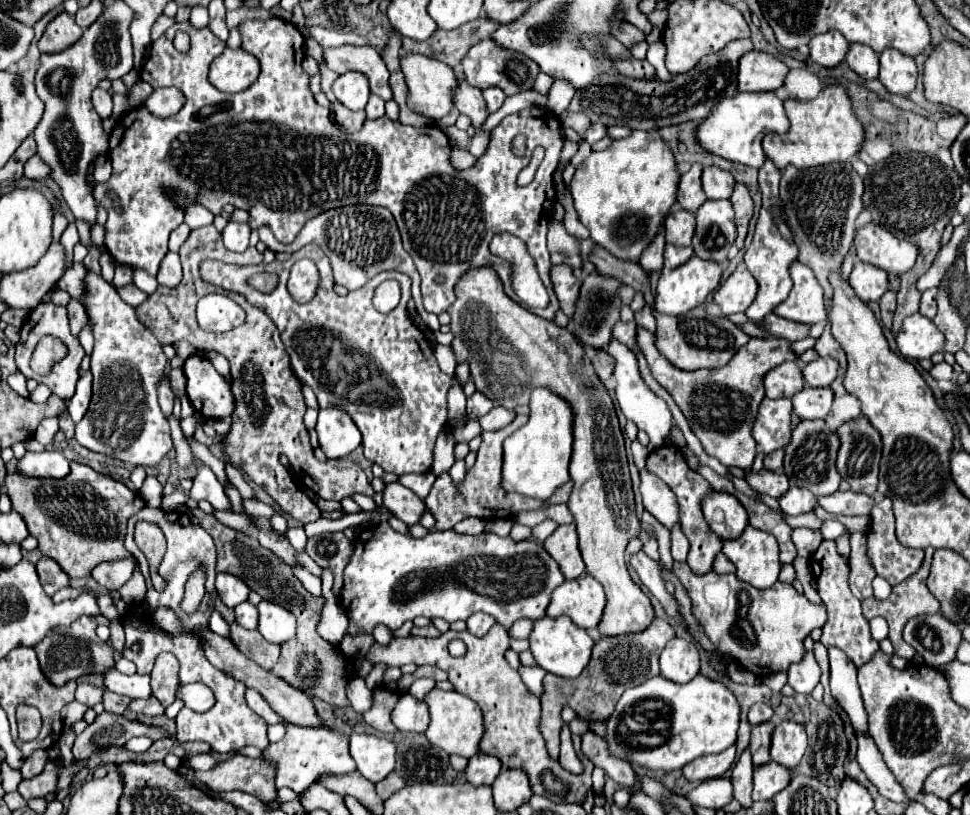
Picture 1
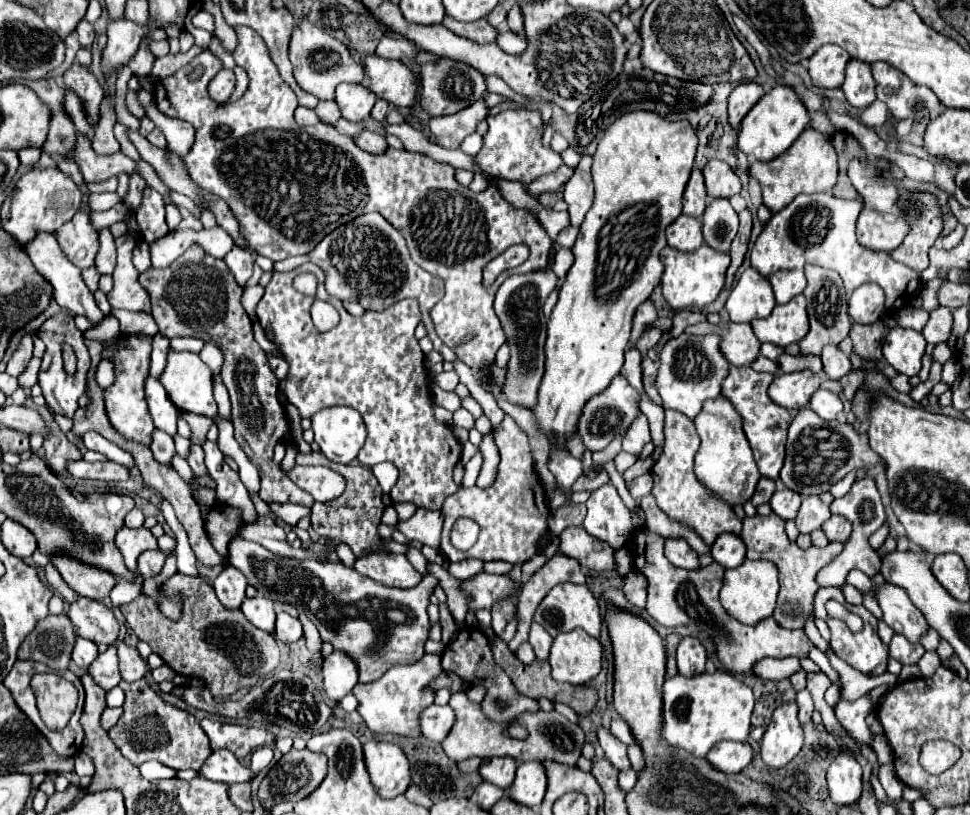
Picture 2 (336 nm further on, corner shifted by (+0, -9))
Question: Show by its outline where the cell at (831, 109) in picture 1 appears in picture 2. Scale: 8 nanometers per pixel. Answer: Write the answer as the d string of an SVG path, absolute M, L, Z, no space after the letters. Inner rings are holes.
M815 128L803 130L803 134L793 142L789 150L785 150L779 158L771 162L753 162L749 166L749 174L755 176L763 190L763 204L771 212L779 212L785 208L791 198L797 194L815 194L827 192L837 182L837 152L827 134L821 134Z

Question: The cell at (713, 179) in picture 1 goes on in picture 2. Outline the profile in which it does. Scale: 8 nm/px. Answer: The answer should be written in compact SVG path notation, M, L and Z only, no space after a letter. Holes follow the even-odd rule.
M711 160L703 168L703 176L705 176L707 194L711 198L729 198L741 192L741 180L731 170L731 166L727 166L721 160Z

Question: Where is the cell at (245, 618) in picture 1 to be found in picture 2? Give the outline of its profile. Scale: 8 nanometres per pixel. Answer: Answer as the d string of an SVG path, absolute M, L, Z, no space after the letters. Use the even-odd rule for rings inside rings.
M255 596L255 598L245 598L243 606L241 606L245 618L265 630L265 632L273 632L275 628L275 610L273 610L273 602L267 600L267 598L261 598L261 596Z

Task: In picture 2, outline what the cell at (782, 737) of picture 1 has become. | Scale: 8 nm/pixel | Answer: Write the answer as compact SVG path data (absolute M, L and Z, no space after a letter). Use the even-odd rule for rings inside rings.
M781 704L773 712L773 720L767 726L761 740L761 758L769 768L783 768L803 748L803 728L797 720L797 704Z

